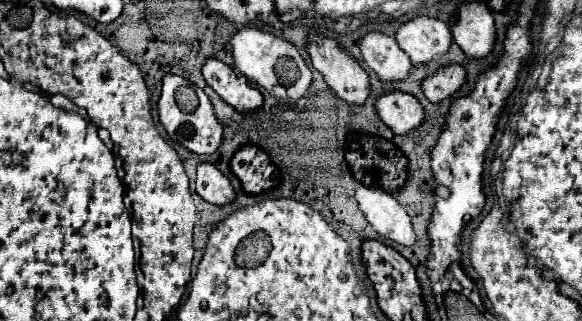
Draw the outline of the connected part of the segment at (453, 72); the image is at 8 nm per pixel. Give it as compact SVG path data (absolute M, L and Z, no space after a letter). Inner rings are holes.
M450 65L438 71L436 75L428 77L422 83L422 87L424 87L424 95L428 97L428 101L440 103L452 93L456 93L464 85L464 81L466 81L466 71L460 65Z

